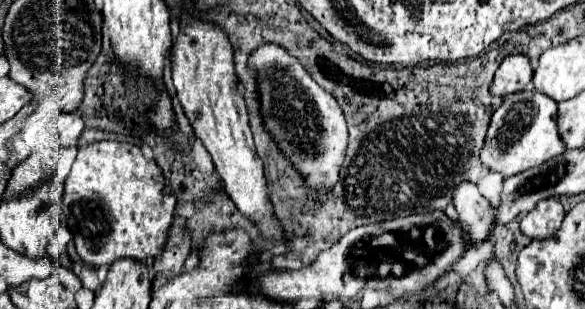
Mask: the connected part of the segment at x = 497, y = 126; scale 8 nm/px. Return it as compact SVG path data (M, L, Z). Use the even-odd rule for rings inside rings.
M528 88L520 94L510 94L508 98L504 98L502 106L492 114L486 140L480 152L480 160L488 170L498 172L504 178L510 178L528 168L540 166L550 158L560 156L562 152L564 144L560 142L556 130L556 102Z

